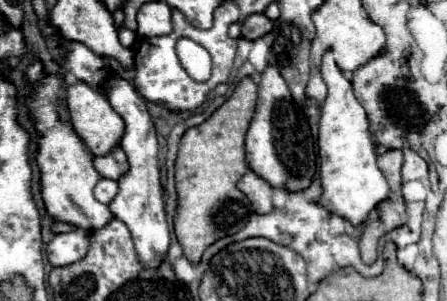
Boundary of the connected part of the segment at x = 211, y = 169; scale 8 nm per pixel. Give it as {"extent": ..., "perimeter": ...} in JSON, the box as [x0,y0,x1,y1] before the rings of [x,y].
{"extent":[173,77,257,263],"perimeter":[[[245,77],[233,95],[199,127],[189,129],[177,151],[175,159],[175,187],[177,187],[177,213],[173,217],[175,235],[183,247],[183,255],[191,263],[199,263],[203,251],[221,237],[235,235],[245,227],[253,213],[249,199],[237,189],[237,181],[247,171],[245,161],[245,133],[253,119],[257,101],[257,85]]]}

